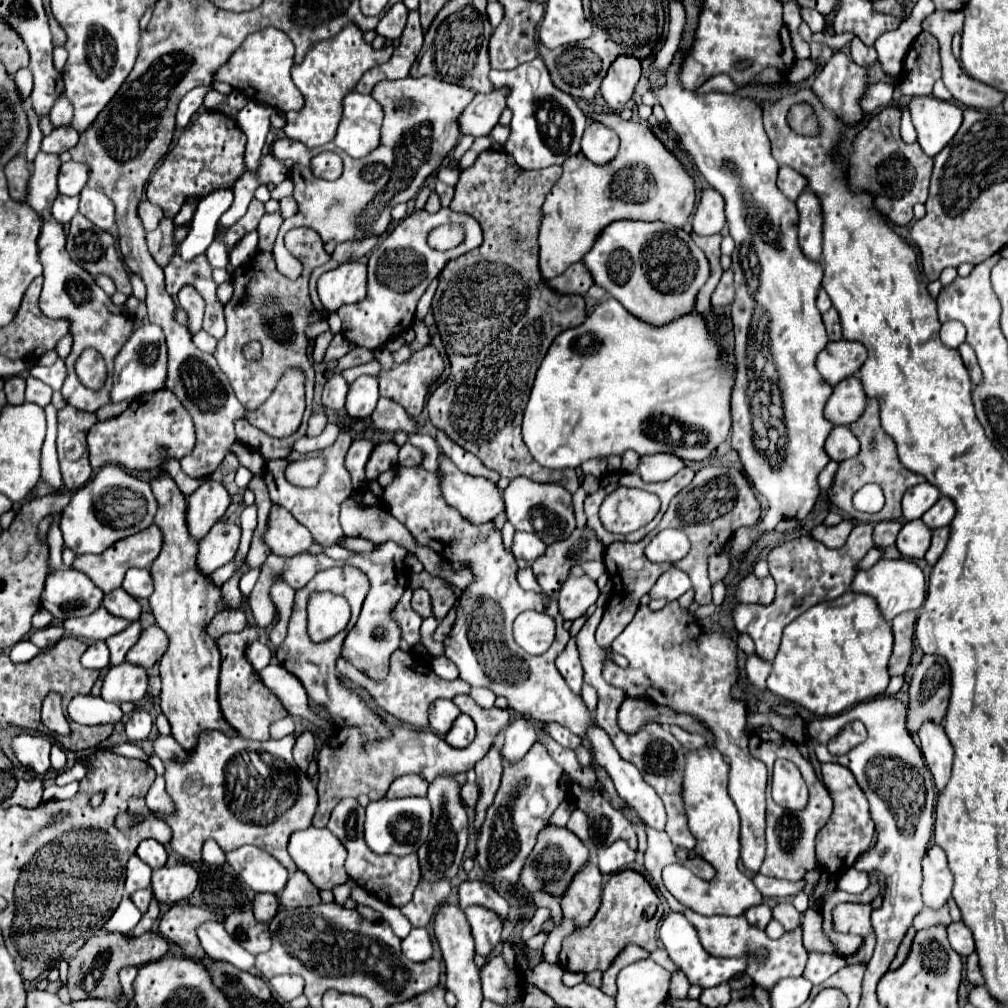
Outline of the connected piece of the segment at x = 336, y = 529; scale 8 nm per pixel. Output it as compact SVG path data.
M342 431L342 435L338 437L338 441L336 441L332 447L328 447L328 449L316 453L318 457L324 457L324 461L326 461L324 475L320 477L320 481L318 481L316 487L296 487L296 485L292 485L292 483L286 481L284 469L286 469L286 465L288 465L290 461L294 461L294 455L290 455L288 461L270 461L270 463L266 463L266 469L264 469L264 473L262 473L262 477L264 477L266 485L268 485L272 503L282 505L284 509L288 509L288 511L294 515L294 519L296 519L298 523L302 523L302 525L314 535L314 539L316 539L322 547L334 545L336 539L344 535L344 533L342 533L342 527L340 527L340 523L338 523L338 509L340 509L340 505L342 505L342 503L352 495L352 491L354 491L354 489L352 489L352 483L350 483L350 473L346 473L346 467L342 465L342 459L346 457L346 449L350 447L350 443L352 443L350 435Z

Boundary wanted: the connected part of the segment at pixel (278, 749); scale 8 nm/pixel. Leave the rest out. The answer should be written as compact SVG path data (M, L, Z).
M204 729L198 737L196 747L186 755L186 759L166 761L166 791L174 799L178 811L176 815L164 817L172 827L172 849L184 859L198 863L202 861L202 845L206 839L214 839L224 851L238 849L242 845L256 845L274 855L290 873L296 865L290 859L286 845L290 833L306 829L318 807L318 793L306 773L302 773L292 757L296 745L296 735L286 735L282 739L252 741L244 737L228 737L222 731Z

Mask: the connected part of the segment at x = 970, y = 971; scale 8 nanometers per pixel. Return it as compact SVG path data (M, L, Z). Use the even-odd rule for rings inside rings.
M976 951L966 957L966 977L968 977L968 981L972 985L984 985L984 977L982 977L982 971L980 971L980 963L978 963Z

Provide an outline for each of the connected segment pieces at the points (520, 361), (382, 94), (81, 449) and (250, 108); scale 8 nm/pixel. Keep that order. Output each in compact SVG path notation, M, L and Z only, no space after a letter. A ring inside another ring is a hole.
M486 149L478 155L478 159L474 161L472 167L460 171L460 179L456 183L456 193L454 193L454 199L450 203L450 207L454 211L460 211L460 213L470 213L482 227L484 231L484 243L478 247L478 249L472 249L470 253L466 255L460 255L458 259L450 261L444 271L440 273L438 277L438 289L434 293L434 299L432 299L432 311L434 311L434 319L436 319L436 325L438 325L438 331L442 335L442 343L446 347L446 355L450 359L450 367L452 367L452 373L450 377L444 381L444 385L436 387L434 393L430 395L428 399L428 413L430 413L430 421L442 429L452 441L456 441L462 449L466 449L468 453L476 455L488 469L494 469L498 471L502 477L508 477L508 479L514 479L514 477L528 477L536 483L556 483L556 485L562 485L566 489L566 479L550 479L550 469L544 469L540 467L534 457L530 457L530 451L526 449L526 443L522 441L522 435L520 435L520 427L522 427L522 415L524 415L524 409L526 409L526 403L528 403L528 395L530 395L530 389L532 389L532 381L536 377L536 371L550 347L550 343L554 341L556 335L560 335L562 331L570 329L570 327L578 327L580 323L584 323L586 319L586 303L584 303L584 297L582 295L556 295L556 291L552 291L542 273L540 273L540 267L538 267L538 229L540 229L540 223L542 223L542 203L546 199L546 195L550 193L550 189L554 187L554 183L560 179L562 175L562 167L560 165L552 165L552 167L546 167L546 169L538 169L538 171L526 171L526 169L518 169L518 165L514 163L514 157L510 157L508 153L504 151L494 151L494 149Z
M424 75L418 79L406 77L396 81L380 81L370 95L384 109L380 143L374 151L370 151L362 159L346 157L342 149L338 149L334 143L328 143L328 151L338 153L344 161L344 173L338 181L320 179L310 169L312 157L322 153L324 147L308 149L304 143L292 139L276 139L272 145L272 155L276 159L290 157L294 161L294 167L290 169L290 179L294 181L294 199L298 201L300 211L298 215L284 221L274 243L274 257L278 271L286 273L286 277L290 279L300 277L302 263L284 247L284 233L294 227L310 227L322 237L326 253L334 253L336 245L348 239L384 235L392 223L390 209L396 203L408 203L410 199L414 199L422 189L426 177L434 173L442 165L446 155L456 147L460 139L458 117L462 115L466 105L474 99L476 91ZM402 97L414 101L412 111L406 113L404 119L402 111L396 111L396 103Z
M70 405L58 409L58 459L62 477L66 481L66 491L76 491L88 483L92 467L88 463L86 433L90 425L98 423L94 413L74 409Z
M250 100L248 105L238 113L236 123L246 133L248 145L246 145L246 171L254 171L260 165L262 159L262 147L266 141L266 135L270 131L270 113L272 109L268 105Z

